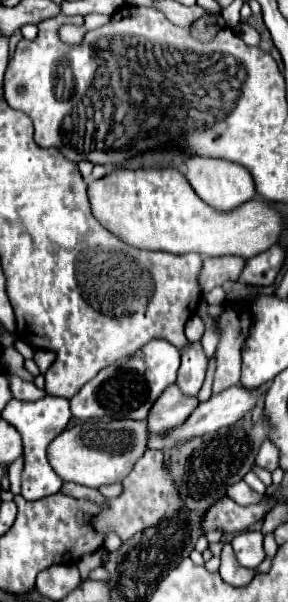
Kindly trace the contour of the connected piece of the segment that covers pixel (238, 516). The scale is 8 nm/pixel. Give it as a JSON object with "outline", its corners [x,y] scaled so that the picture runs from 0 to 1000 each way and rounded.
{"outline":[[[799,826],[764,829],[764,836],[750,836],[750,842],[736,842],[736,849],[715,852],[708,882],[729,882],[729,879],[771,879],[778,885],[847,882],[875,869],[917,862],[924,846],[931,846],[931,836],[910,836],[903,842],[840,842],[813,836]]]}

